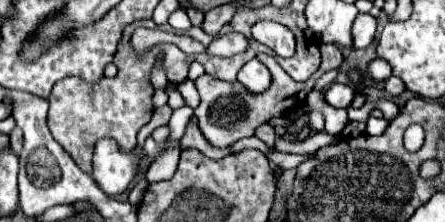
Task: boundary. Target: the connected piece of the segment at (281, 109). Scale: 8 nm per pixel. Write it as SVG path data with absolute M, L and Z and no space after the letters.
M320 44L321 54L320 69L306 81L306 83L294 83L290 77L286 77L286 71L276 63L274 57L260 53L258 59L268 67L272 75L272 85L264 93L252 93L244 89L238 81L226 83L226 81L216 81L210 79L210 75L202 75L196 79L196 89L200 93L200 105L194 109L194 115L198 119L198 127L204 133L204 137L214 145L214 147L230 147L242 137L252 137L256 127L262 123L268 123L272 117L282 117L282 113L296 111L304 107L304 99L314 87L314 83L330 69L336 69L342 65L342 53L335 44Z

